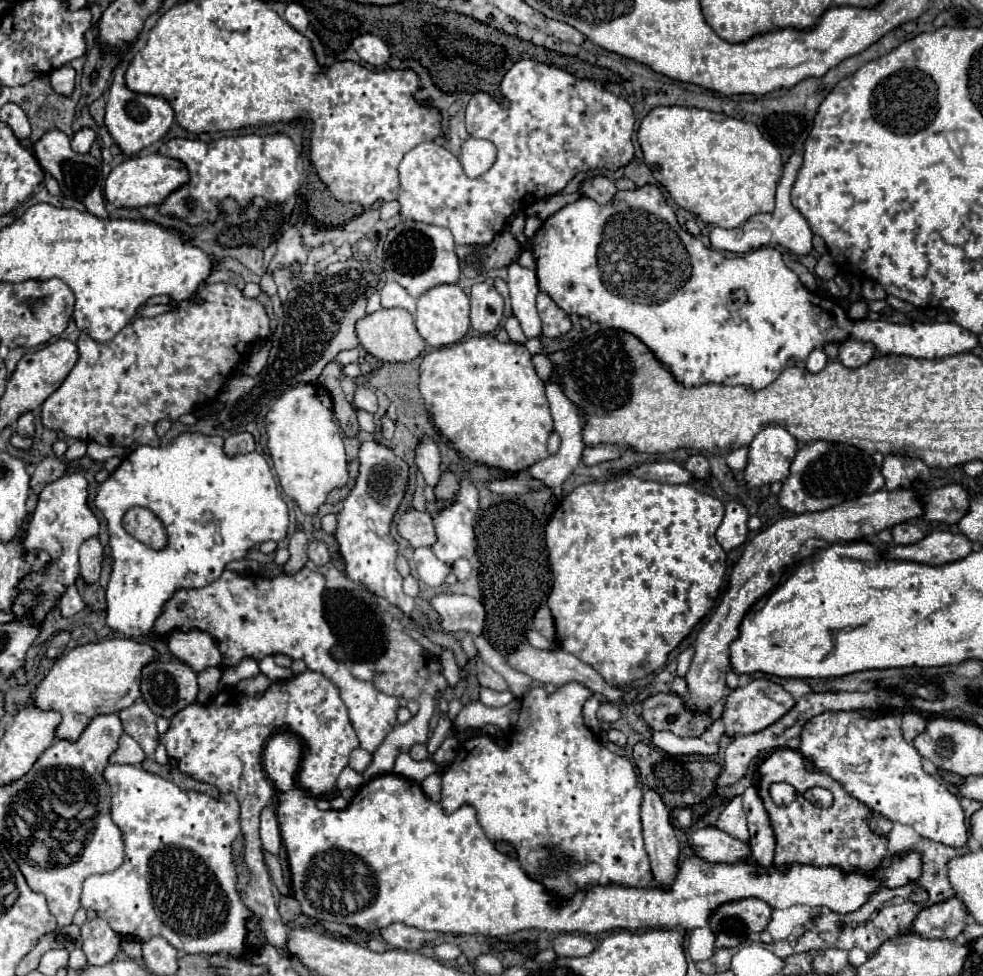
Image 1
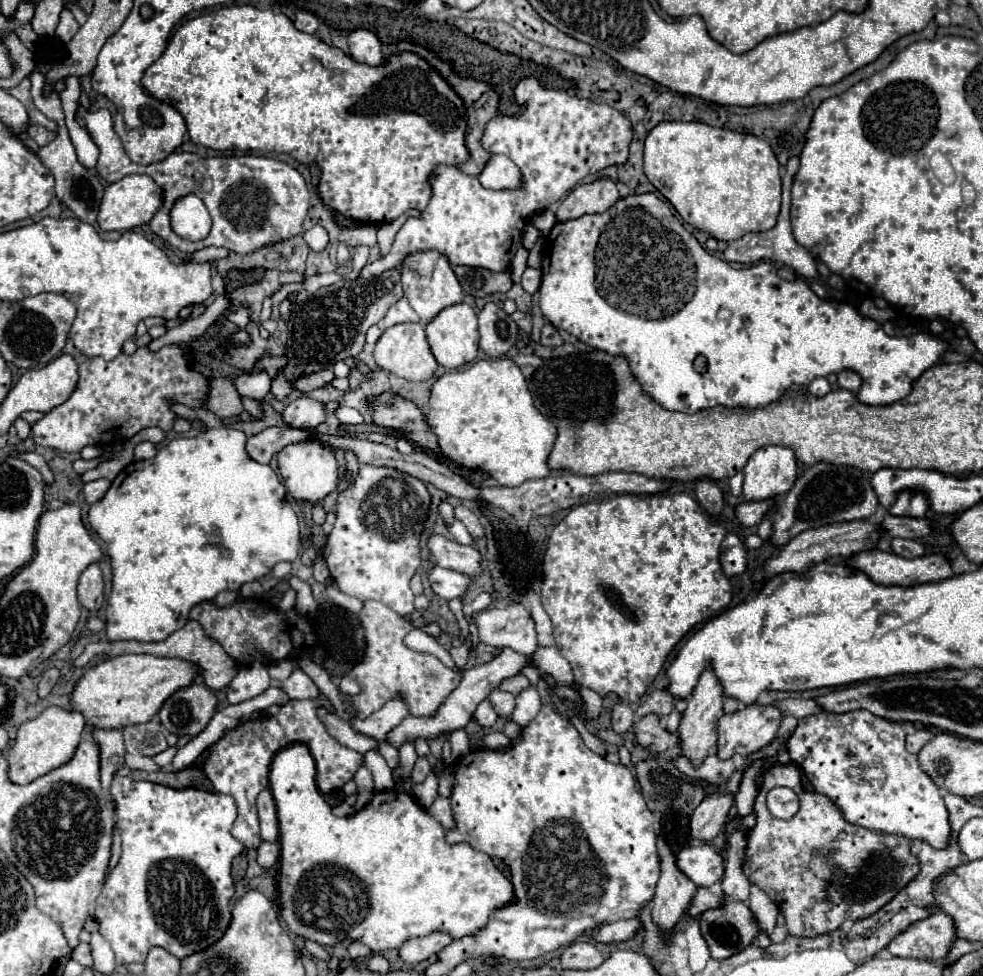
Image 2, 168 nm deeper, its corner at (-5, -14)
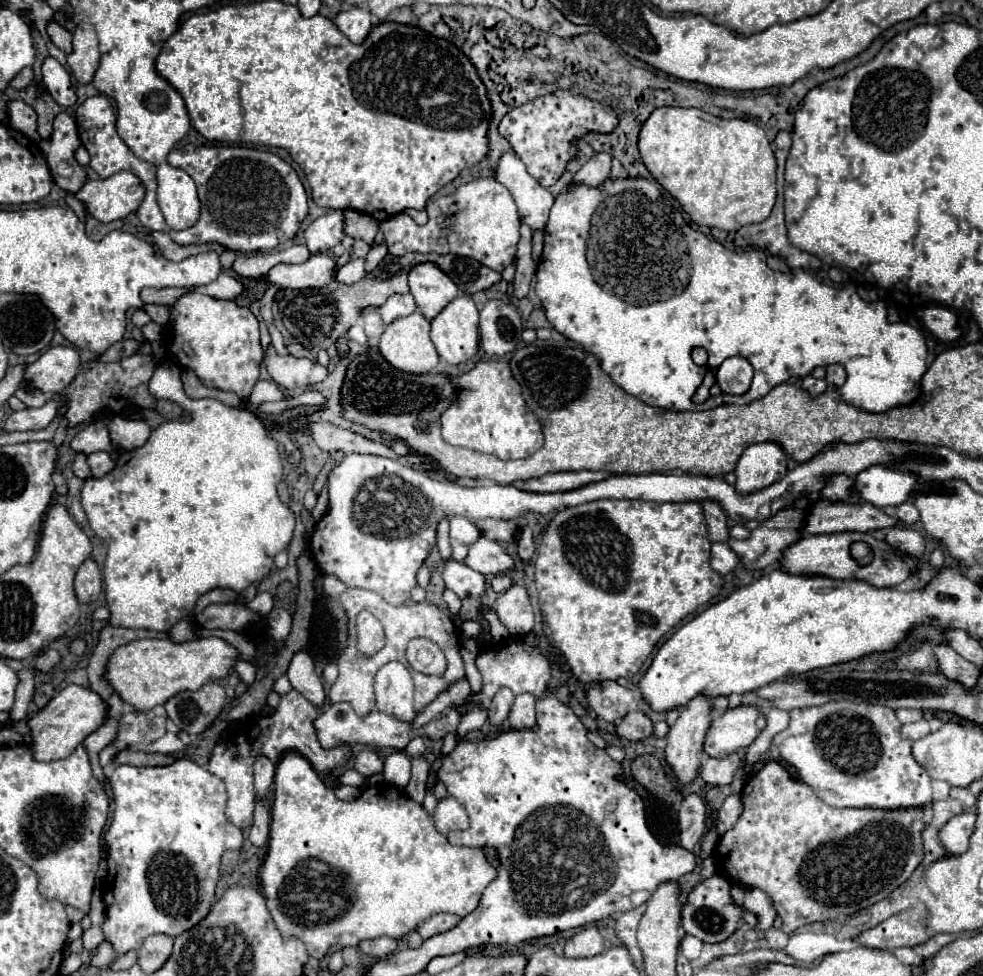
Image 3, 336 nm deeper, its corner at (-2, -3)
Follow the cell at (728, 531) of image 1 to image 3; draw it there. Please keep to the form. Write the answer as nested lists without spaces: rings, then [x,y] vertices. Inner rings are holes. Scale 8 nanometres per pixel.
[[[714,543],[712,553],[710,553],[710,565],[716,573],[726,575],[738,565],[736,553],[728,547],[728,543]]]

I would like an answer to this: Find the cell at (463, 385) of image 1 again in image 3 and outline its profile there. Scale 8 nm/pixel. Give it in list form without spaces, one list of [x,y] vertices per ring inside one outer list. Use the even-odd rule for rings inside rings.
[[[506,361],[478,363],[468,373],[454,377],[452,383],[460,393],[440,417],[444,441],[478,453],[490,453],[500,459],[524,459],[542,447],[544,437],[540,423],[532,411],[528,411],[520,385],[512,377]]]

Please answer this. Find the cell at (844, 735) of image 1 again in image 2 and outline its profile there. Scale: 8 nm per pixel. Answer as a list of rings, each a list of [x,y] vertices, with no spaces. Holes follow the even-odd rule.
[[[855,710],[855,712],[845,712],[845,714],[833,714],[833,712],[819,712],[807,718],[799,720],[799,726],[795,728],[795,732],[791,734],[791,738],[787,740],[787,752],[791,756],[791,760],[807,774],[807,778],[811,780],[811,784],[815,786],[815,790],[819,794],[825,794],[827,798],[831,798],[843,812],[845,820],[869,830],[877,830],[877,832],[885,832],[885,834],[897,834],[897,836],[905,836],[907,840],[923,840],[927,844],[931,844],[933,848],[947,848],[947,840],[951,838],[951,824],[947,820],[947,806],[943,804],[943,798],[939,794],[939,788],[935,786],[935,782],[923,772],[923,768],[917,762],[917,756],[907,752],[905,748],[905,732],[901,728],[901,724],[893,722],[893,720],[883,720],[867,710]]]

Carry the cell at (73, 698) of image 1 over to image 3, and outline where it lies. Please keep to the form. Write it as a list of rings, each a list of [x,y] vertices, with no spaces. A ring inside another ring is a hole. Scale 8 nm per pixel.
[[[196,637],[184,643],[172,639],[140,639],[112,653],[106,679],[126,703],[134,705],[138,711],[150,711],[154,705],[164,705],[180,691],[196,691],[208,681],[228,677],[238,661],[238,649],[220,637]]]

